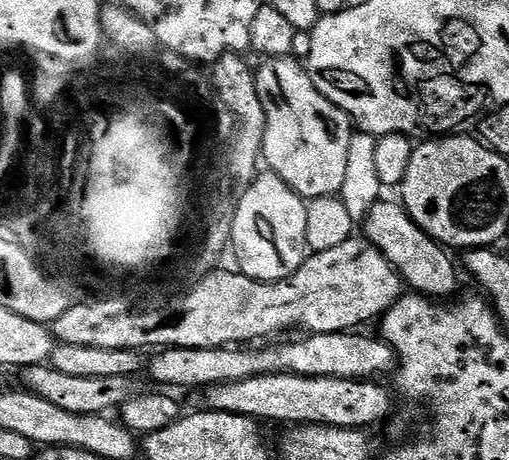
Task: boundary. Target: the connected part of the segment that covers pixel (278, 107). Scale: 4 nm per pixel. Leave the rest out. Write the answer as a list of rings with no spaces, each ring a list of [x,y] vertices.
[[[275,56],[256,69],[257,93],[265,115],[261,155],[268,171],[283,178],[292,192],[310,201],[340,193],[355,125],[346,112],[319,94],[308,67],[295,57]]]

